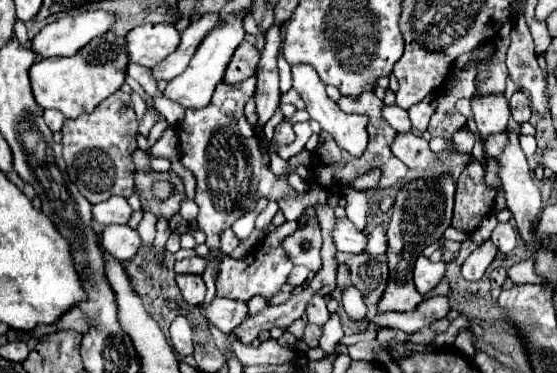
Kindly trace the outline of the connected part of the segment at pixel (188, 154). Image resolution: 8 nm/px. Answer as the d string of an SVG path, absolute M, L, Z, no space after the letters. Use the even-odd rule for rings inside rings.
M256 74L242 84L220 82L210 104L202 110L186 110L186 118L180 122L180 162L196 178L194 202L200 208L196 222L208 238L208 248L218 248L220 232L230 228L246 212L254 210L260 198L280 202L284 198L298 196L286 176L278 176L270 170L268 162L262 158L254 126L250 126L244 116L244 104L254 94L256 82Z

